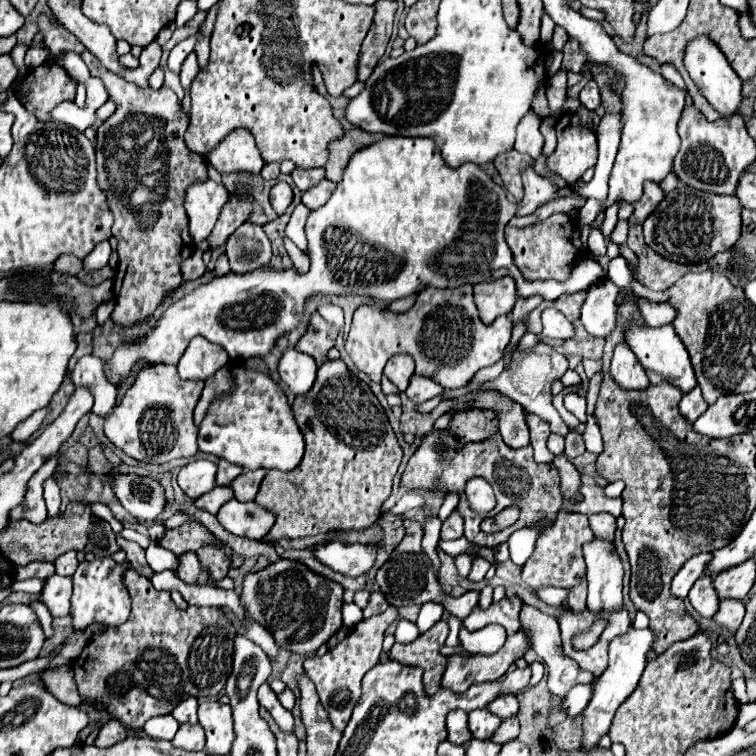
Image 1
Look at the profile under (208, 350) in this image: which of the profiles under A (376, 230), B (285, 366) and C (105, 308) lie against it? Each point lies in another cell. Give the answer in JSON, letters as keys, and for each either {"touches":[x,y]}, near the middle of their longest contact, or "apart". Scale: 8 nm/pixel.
{"A":{"touches":[209,342]},"B":"apart","C":"apart"}

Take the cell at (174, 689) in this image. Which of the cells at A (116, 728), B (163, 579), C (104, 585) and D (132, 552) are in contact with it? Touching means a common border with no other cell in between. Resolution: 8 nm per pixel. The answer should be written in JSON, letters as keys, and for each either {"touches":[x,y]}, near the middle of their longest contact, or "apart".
{"A":{"touches":[121,722]},"B":{"touches":[156,589]},"C":{"touches":[129,598]},"D":{"touches":[138,572]}}

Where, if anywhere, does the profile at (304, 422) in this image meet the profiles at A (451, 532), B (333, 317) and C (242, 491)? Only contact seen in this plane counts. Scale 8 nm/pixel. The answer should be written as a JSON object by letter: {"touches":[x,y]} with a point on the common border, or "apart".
{"A":"apart","B":"apart","C":{"touches":[260,485]}}

